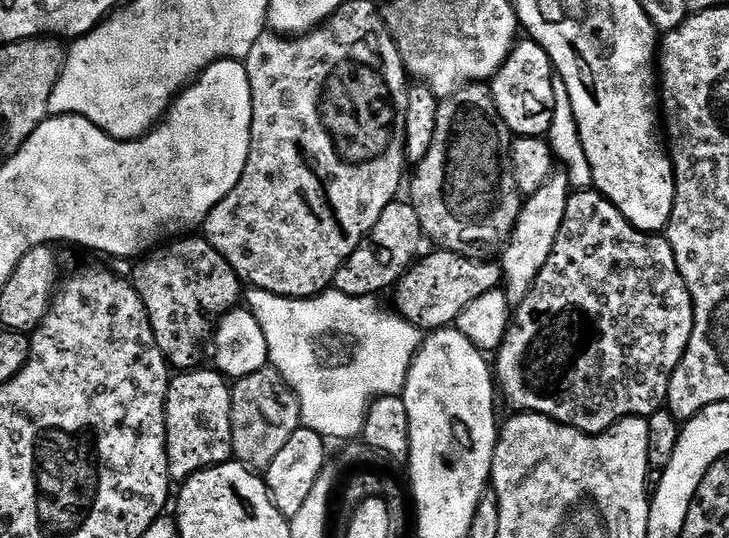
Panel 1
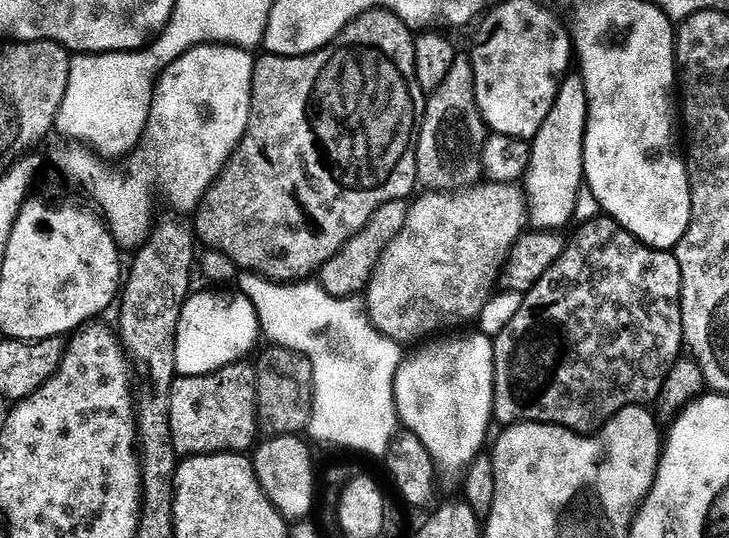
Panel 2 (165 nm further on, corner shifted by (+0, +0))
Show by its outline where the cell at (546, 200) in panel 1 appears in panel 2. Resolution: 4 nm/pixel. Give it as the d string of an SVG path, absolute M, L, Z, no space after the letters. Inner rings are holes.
M569 74L560 82L560 89L554 98L554 106L550 106L550 114L546 114L546 122L542 122L542 130L530 142L532 157L528 173L522 181L522 192L526 197L526 216L531 227L536 230L564 230L568 223L573 223L576 215L578 194L584 179L584 134L588 121L588 99L585 94L584 81L579 75Z

